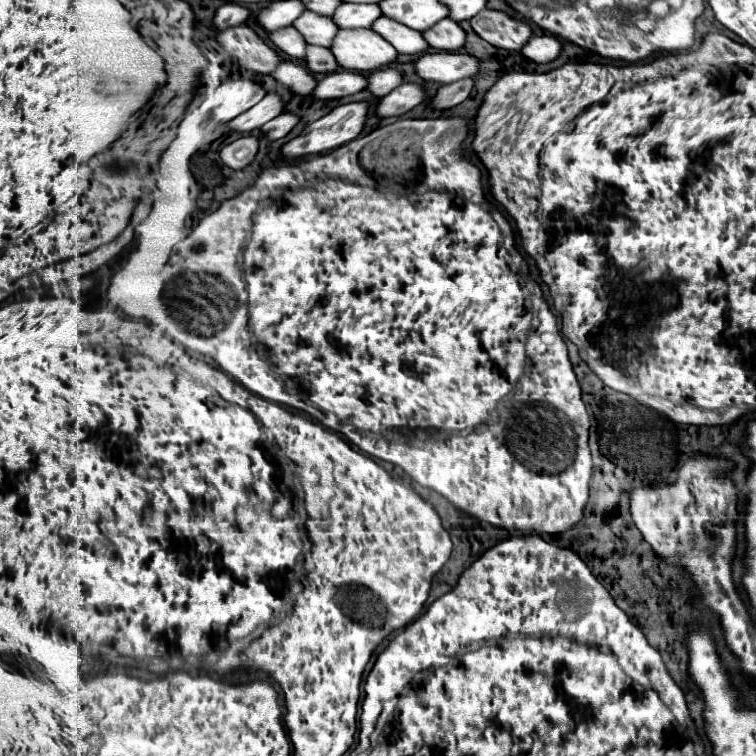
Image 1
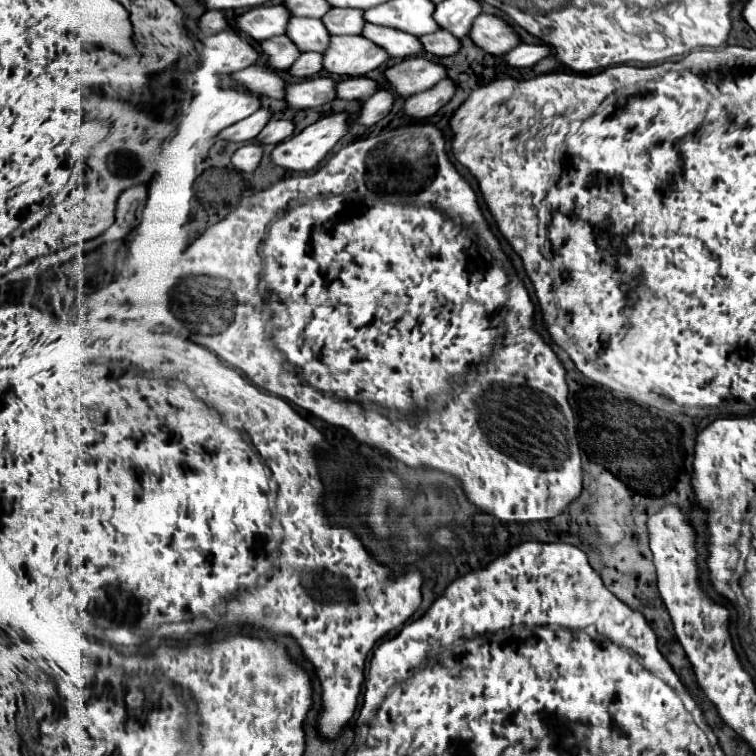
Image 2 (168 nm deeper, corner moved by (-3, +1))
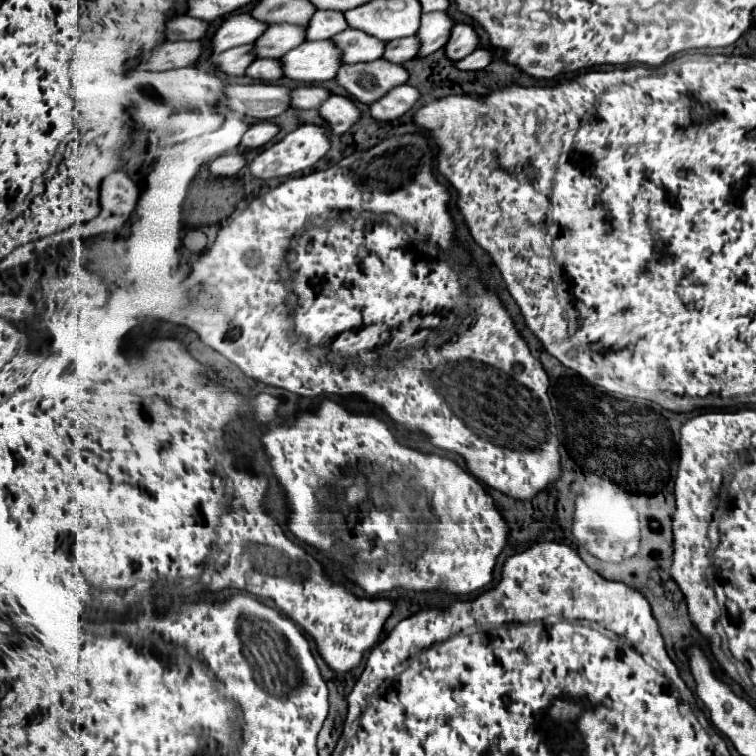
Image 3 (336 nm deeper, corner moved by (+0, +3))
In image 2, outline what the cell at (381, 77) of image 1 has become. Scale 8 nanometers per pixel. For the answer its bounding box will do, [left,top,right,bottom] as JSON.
[337,77,379,101]

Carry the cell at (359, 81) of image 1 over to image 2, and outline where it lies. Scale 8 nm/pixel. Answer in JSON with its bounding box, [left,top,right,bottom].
[285,75,337,109]

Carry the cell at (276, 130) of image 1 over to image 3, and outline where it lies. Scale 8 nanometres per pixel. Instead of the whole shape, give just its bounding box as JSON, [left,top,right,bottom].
[240,121,278,149]

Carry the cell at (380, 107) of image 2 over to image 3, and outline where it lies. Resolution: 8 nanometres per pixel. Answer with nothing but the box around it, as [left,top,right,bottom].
[316,95,362,135]

